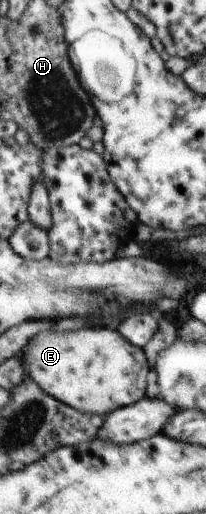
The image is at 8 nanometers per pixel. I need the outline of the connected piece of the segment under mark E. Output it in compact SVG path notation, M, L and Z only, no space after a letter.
M115 326L81 328L77 331L52 329L46 333L39 333L31 339L23 357L28 374L42 386L42 389L64 403L89 414L108 417L117 409L141 402L148 395L148 375L152 371L148 355L142 347L126 339Z

